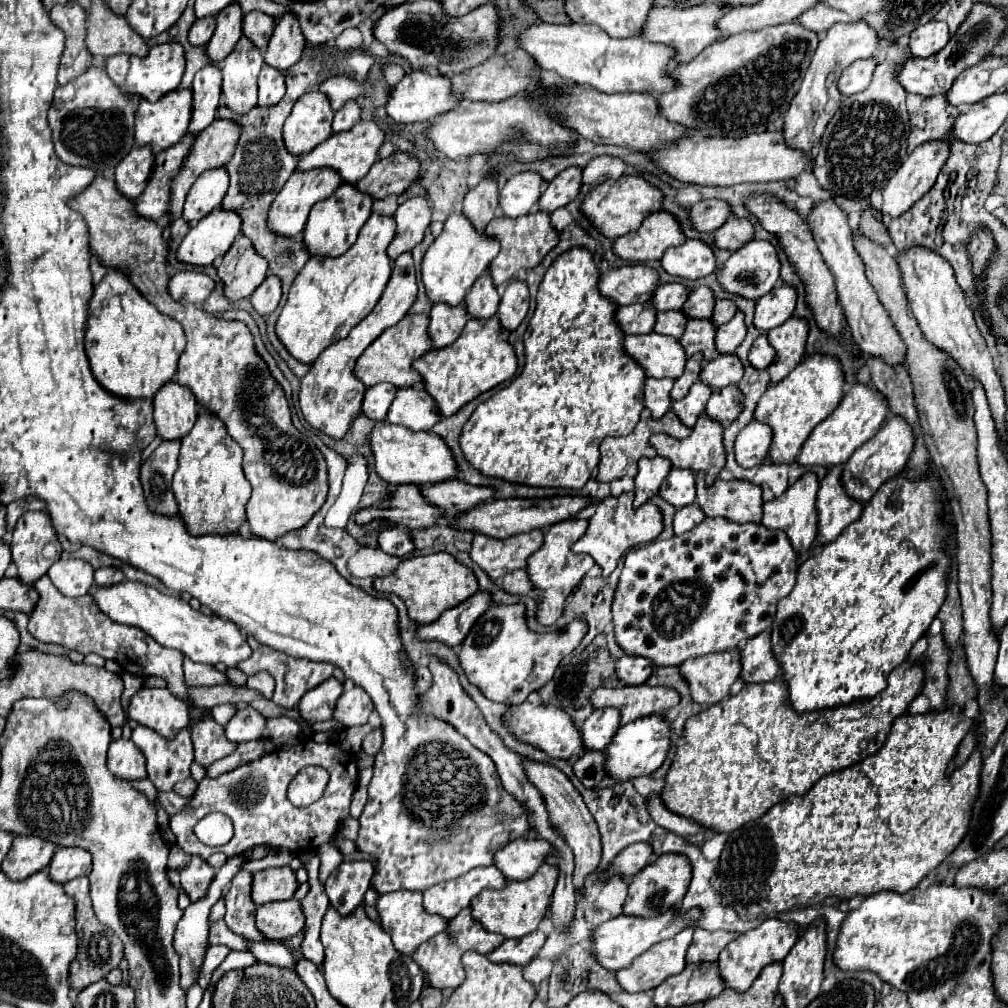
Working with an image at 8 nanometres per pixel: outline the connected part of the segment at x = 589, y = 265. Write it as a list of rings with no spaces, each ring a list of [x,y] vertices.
[[[585,248],[561,254],[537,292],[537,310],[523,334],[525,366],[509,386],[479,404],[459,436],[467,462],[483,476],[537,488],[581,490],[599,464],[599,444],[607,436],[627,436],[643,410],[643,368],[623,350],[625,334],[615,324],[617,306],[597,290],[599,270]]]

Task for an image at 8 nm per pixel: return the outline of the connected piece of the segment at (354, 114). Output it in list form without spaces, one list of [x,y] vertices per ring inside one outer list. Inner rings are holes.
[[[347,102],[347,104],[335,114],[335,120],[333,120],[333,134],[351,130],[353,124],[359,120],[359,114],[361,114],[361,108],[357,106],[357,102]]]

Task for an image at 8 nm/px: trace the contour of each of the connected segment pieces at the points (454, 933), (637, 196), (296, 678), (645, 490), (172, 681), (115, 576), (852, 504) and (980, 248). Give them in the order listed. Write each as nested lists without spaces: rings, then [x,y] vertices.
[[[465,908],[463,912],[459,912],[459,916],[455,916],[449,926],[439,932],[437,936],[433,936],[431,940],[423,942],[415,952],[413,952],[413,960],[423,968],[423,972],[427,974],[427,984],[431,988],[457,988],[463,980],[465,980],[465,970],[461,966],[461,956],[467,950],[475,950],[481,954],[489,954],[493,952],[501,942],[505,940],[505,936],[501,934],[491,934],[487,930],[483,930],[473,918],[471,918],[471,908]]]
[[[631,174],[631,176],[621,176],[617,180],[607,178],[599,186],[591,188],[591,192],[585,194],[579,210],[591,222],[591,226],[599,230],[599,234],[603,234],[609,240],[615,240],[617,236],[635,232],[635,228],[639,228],[643,218],[657,212],[661,208],[661,198],[663,196],[655,186],[647,184],[641,176]]]
[[[247,636],[247,640],[253,648],[253,654],[251,654],[249,660],[239,664],[239,670],[245,672],[247,676],[253,676],[257,672],[269,672],[275,678],[275,684],[277,684],[275,694],[273,694],[273,702],[281,708],[287,708],[287,710],[295,708],[305,692],[309,692],[311,688],[325,682],[335,670],[335,666],[331,666],[327,662],[313,662],[313,660],[307,660],[307,658],[293,658],[293,656],[287,656],[287,654],[277,652],[273,648],[267,648],[265,644],[259,644],[253,636]]]
[[[661,456],[655,458],[641,458],[639,460],[639,474],[635,476],[635,506],[649,502],[657,492],[667,474],[671,472],[671,464]]]
[[[43,576],[37,584],[34,584],[39,592],[39,602],[33,608],[29,616],[29,632],[33,638],[47,642],[47,644],[59,644],[67,650],[75,650],[79,654],[99,654],[105,660],[115,660],[121,664],[121,668],[133,676],[159,676],[167,682],[167,690],[173,696],[179,696],[183,702],[189,704],[189,718],[197,722],[201,716],[207,714],[207,708],[193,706],[189,700],[189,688],[183,678],[183,654],[169,650],[161,644],[157,644],[151,636],[147,636],[143,630],[133,626],[123,626],[107,616],[95,606],[93,598],[89,594],[79,598],[67,598],[61,596],[59,590],[51,584],[49,576]]]
[[[99,568],[95,570],[95,584],[97,586],[111,586],[125,580],[125,574],[121,568]]]
[[[841,466],[831,468],[827,472],[817,492],[815,508],[817,508],[817,542],[819,544],[833,542],[843,532],[843,528],[859,520],[863,506],[845,494],[841,486]]]
[[[983,230],[983,232],[977,232],[973,238],[971,238],[971,244],[967,248],[967,252],[971,252],[971,262],[973,262],[973,274],[979,276],[985,268],[985,264],[993,258],[993,252],[995,252],[995,242],[991,238],[991,232]]]

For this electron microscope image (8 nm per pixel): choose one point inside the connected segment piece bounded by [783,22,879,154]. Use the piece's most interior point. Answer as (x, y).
(809, 113)

